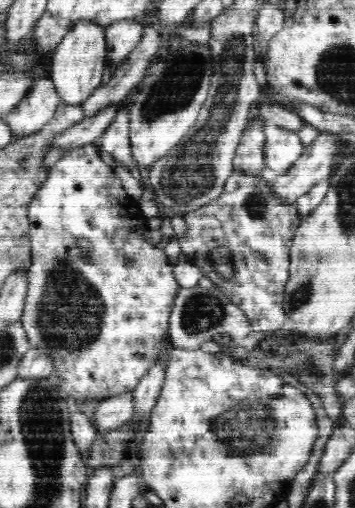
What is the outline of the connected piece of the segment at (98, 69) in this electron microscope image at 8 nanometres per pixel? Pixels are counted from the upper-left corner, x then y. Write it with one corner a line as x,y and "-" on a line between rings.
79,21
54,48
51,58
51,80
55,82
58,96
65,104
81,105
95,90
101,87
103,64
107,64
105,27
93,21

